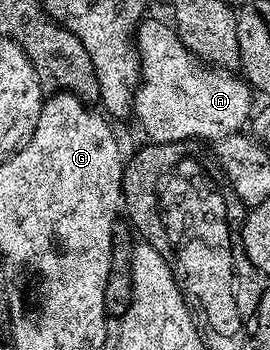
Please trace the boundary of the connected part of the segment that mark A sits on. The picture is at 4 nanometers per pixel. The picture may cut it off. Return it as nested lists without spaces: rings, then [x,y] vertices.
[[[142,19],[135,33],[135,47],[141,60],[141,82],[133,95],[132,110],[132,115],[137,116],[142,130],[149,135],[148,139],[154,144],[170,144],[194,138],[201,142],[215,142],[244,129],[241,127],[248,122],[249,111],[253,108],[254,93],[248,83],[241,78],[236,80],[232,71],[223,68],[210,67],[208,70],[202,70],[198,61],[187,50],[187,46],[183,46],[172,23],[165,21],[164,24],[161,20],[149,19]]]

